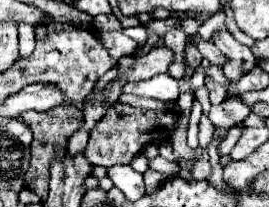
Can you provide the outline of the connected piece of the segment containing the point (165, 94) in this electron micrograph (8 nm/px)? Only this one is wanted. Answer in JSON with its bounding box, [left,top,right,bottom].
[122,74,178,102]

